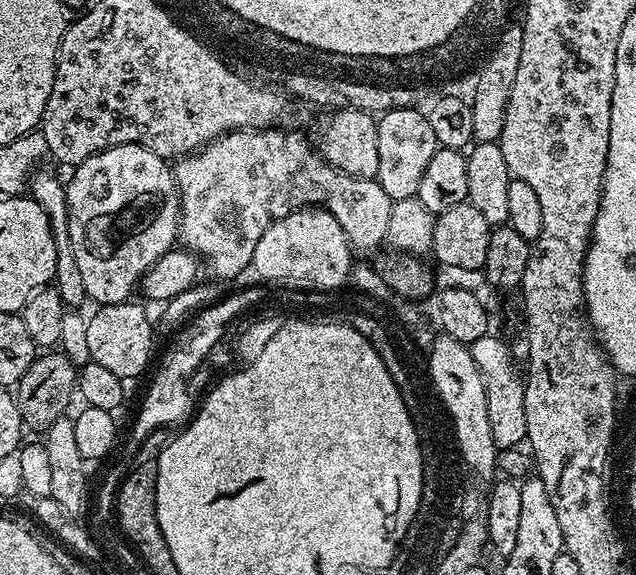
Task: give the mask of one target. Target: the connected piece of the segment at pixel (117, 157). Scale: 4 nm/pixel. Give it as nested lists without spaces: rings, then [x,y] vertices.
[[[128,143],[127,145],[115,145],[111,149],[103,149],[99,153],[95,153],[91,157],[87,157],[87,161],[76,164],[76,166],[72,168],[72,171],[73,176],[71,176],[70,179],[67,179],[67,182],[65,183],[65,196],[67,197],[67,209],[69,210],[69,236],[71,237],[71,249],[75,249],[75,261],[79,264],[80,275],[83,276],[83,289],[90,300],[94,299],[94,304],[104,305],[107,303],[124,303],[132,296],[129,295],[132,291],[136,292],[138,290],[142,277],[157,264],[157,259],[163,257],[168,251],[174,250],[175,244],[178,242],[179,228],[181,226],[181,196],[177,193],[177,182],[173,176],[173,167],[170,166],[166,160],[162,159],[161,156],[151,153],[151,149],[140,147],[134,143]]]

